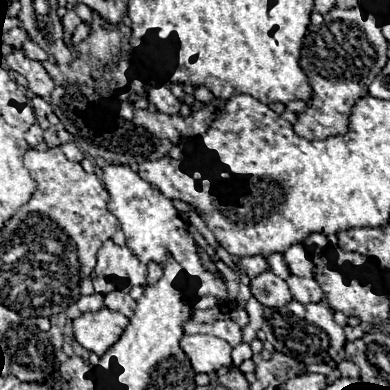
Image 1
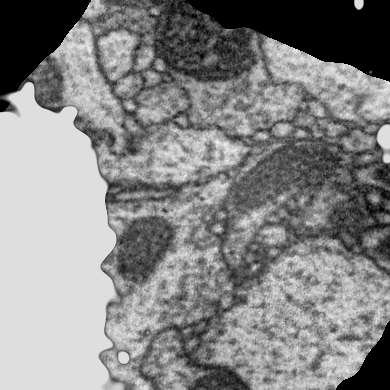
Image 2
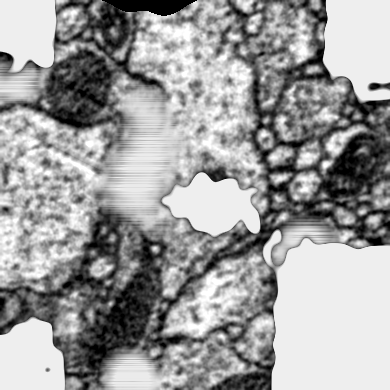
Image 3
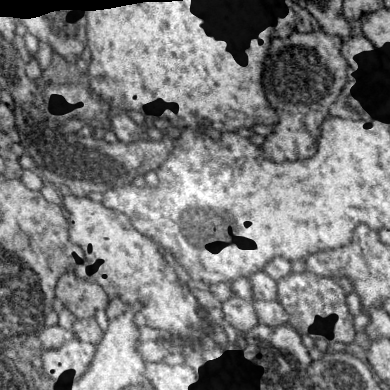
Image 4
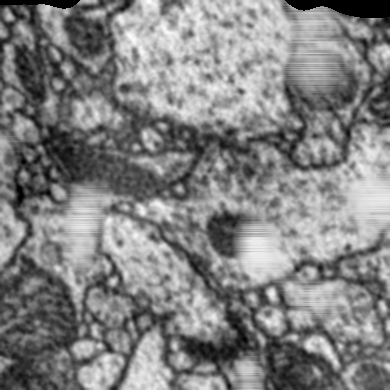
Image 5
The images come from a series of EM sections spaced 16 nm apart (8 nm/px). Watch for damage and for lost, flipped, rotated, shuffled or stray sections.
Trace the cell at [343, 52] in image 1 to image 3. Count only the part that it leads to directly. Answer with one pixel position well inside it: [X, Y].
[78, 82]

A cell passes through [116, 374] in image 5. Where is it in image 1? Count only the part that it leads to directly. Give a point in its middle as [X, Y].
[98, 331]

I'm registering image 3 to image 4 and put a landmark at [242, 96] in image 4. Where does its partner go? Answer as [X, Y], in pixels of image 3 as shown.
[90, 146]

